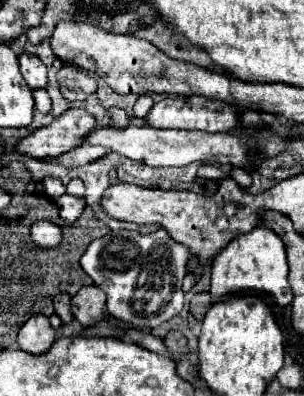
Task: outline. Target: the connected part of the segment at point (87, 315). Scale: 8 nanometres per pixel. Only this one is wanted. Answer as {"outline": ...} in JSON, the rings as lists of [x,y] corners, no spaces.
{"outline":[[[82,286],[76,296],[72,296],[72,314],[82,326],[92,326],[104,316],[106,296],[96,286]]]}

